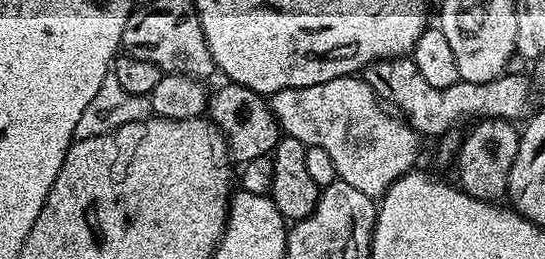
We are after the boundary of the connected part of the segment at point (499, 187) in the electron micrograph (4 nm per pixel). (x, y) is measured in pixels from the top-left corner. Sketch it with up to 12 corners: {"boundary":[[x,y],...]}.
{"boundary":[[481,118],[457,149],[456,179],[471,198],[508,193],[521,133]]}

